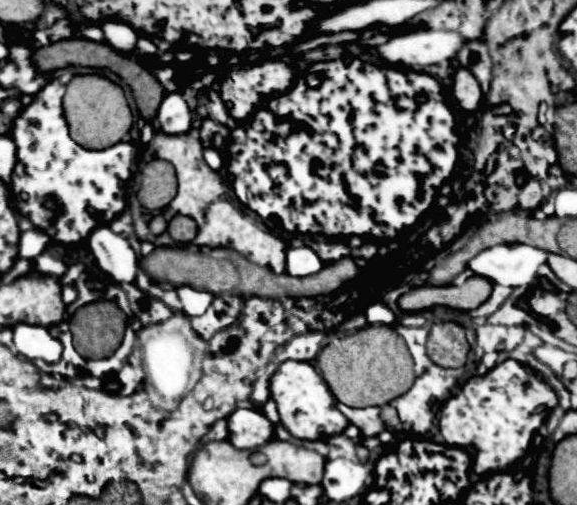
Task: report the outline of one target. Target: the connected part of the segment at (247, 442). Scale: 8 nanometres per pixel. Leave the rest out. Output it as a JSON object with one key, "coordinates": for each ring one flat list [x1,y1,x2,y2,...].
{"coordinates":[[236,409,228,417,230,443,238,449,256,449,274,439,274,423,258,409]]}

